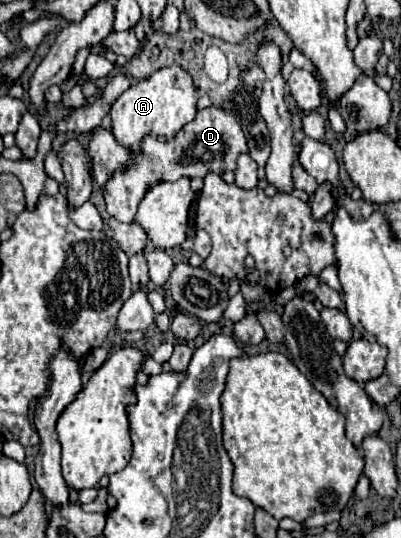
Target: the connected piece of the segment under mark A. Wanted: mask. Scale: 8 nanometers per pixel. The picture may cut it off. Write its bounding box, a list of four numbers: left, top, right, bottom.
[113,64,197,150]

